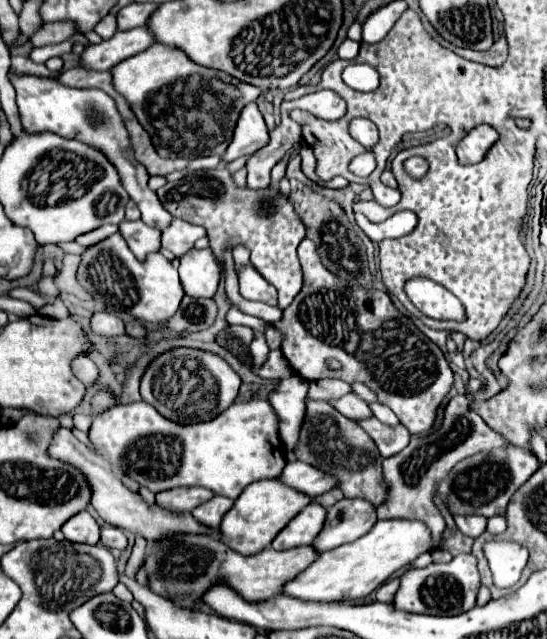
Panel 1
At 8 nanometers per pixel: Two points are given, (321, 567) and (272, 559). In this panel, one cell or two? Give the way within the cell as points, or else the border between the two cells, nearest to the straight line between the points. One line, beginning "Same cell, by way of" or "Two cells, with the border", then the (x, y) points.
Two cells, with the border (281, 593), (284, 584), (295, 578), (303, 569), (312, 564), (317, 558), (317, 553)

